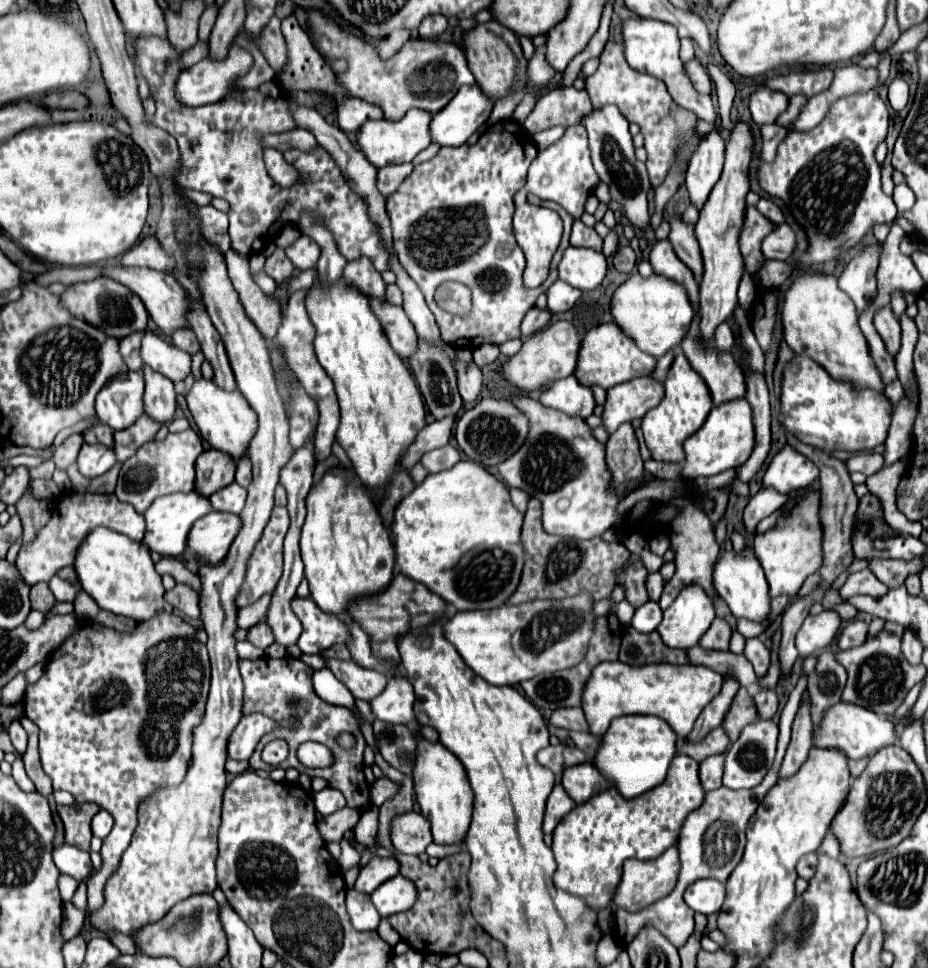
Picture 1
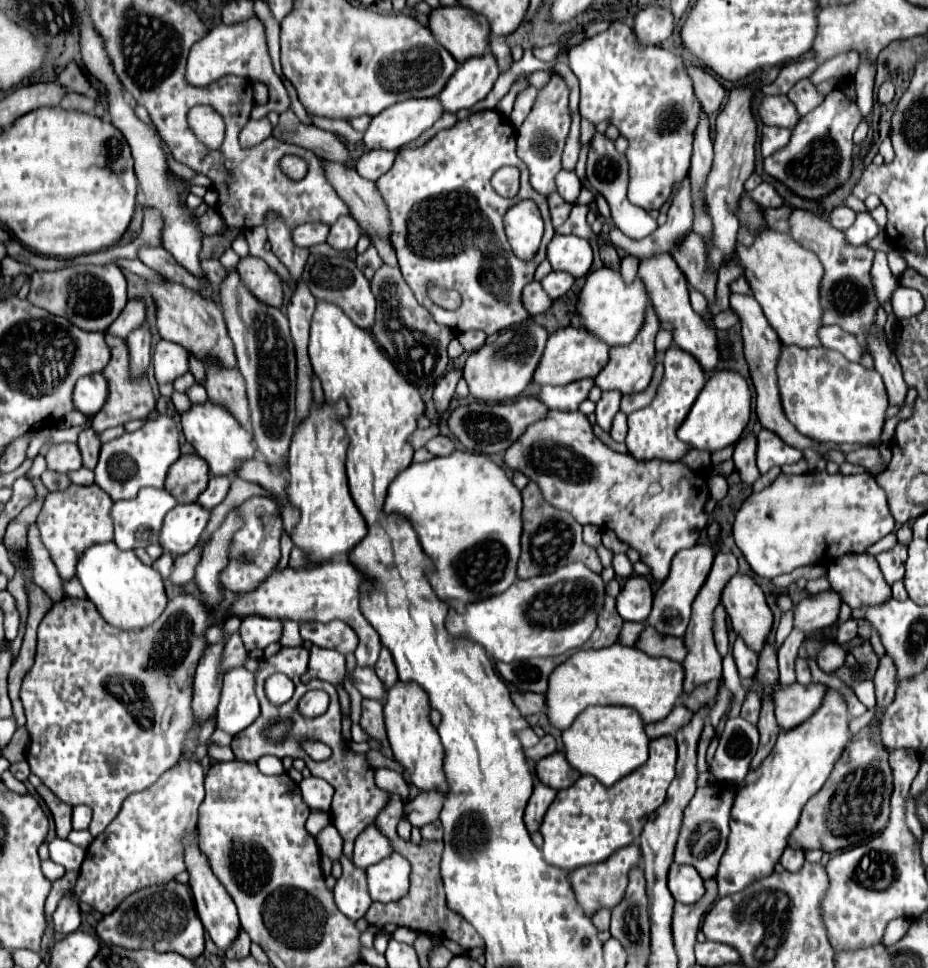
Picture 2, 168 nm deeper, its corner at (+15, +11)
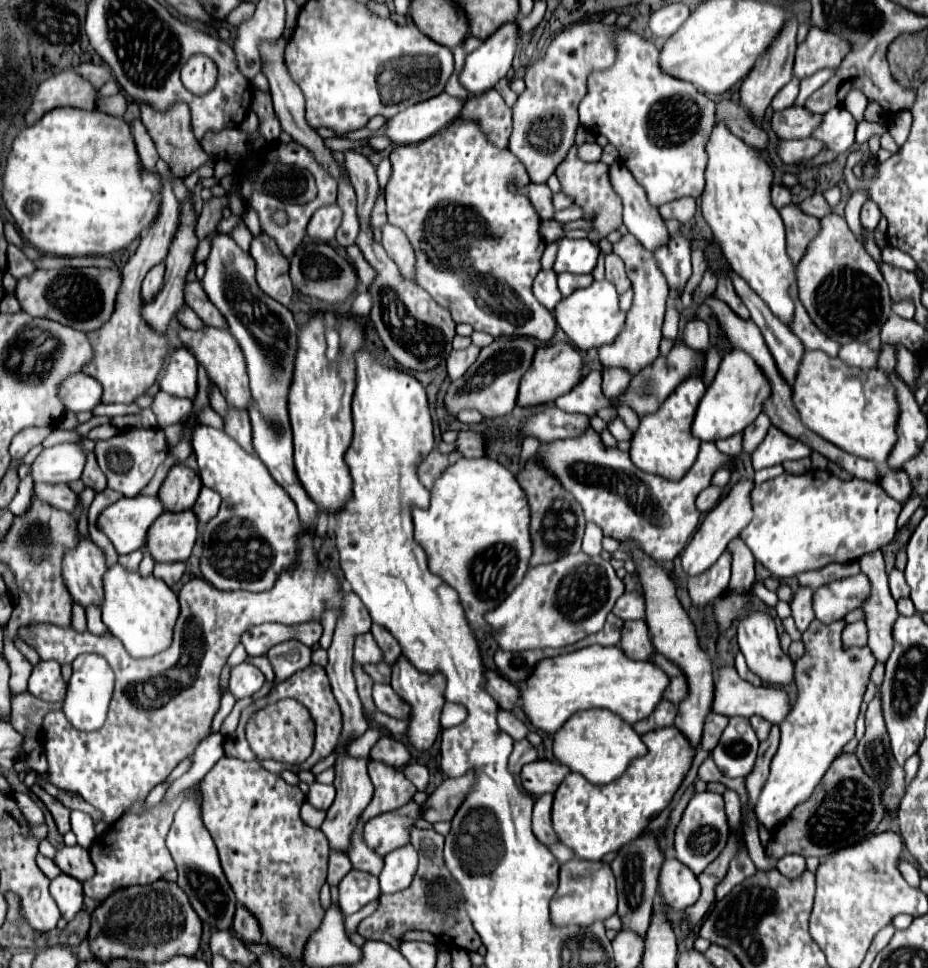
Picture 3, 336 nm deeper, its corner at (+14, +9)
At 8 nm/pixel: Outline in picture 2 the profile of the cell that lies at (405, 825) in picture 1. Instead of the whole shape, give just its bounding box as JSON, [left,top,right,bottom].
[404,789,446,827]

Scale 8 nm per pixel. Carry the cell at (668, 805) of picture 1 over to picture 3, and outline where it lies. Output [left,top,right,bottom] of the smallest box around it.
[551,727,693,861]

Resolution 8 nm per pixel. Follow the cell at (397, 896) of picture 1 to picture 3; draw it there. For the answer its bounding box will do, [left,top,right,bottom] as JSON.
[379,845,417,893]

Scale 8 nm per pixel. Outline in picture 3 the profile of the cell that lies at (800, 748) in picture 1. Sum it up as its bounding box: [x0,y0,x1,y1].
[791,587,815,633]

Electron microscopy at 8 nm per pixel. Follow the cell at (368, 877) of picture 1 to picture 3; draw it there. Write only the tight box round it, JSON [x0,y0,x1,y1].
[363,801,421,857]

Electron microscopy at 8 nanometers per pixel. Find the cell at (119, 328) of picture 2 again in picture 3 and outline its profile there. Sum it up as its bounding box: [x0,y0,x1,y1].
[141,263,165,303]

